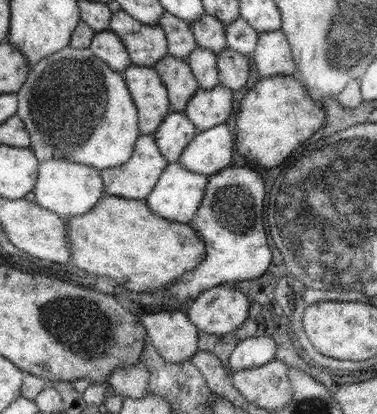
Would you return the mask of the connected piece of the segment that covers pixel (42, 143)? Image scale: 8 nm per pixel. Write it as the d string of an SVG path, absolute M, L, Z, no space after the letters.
M90 47L66 48L46 56L38 64L30 67L26 82L16 93L18 97L17 115L24 121L30 133L30 148L39 162L64 159L85 164L99 171L120 166L132 157L140 134L137 107L126 84L123 73L110 68L103 60L94 56Z

